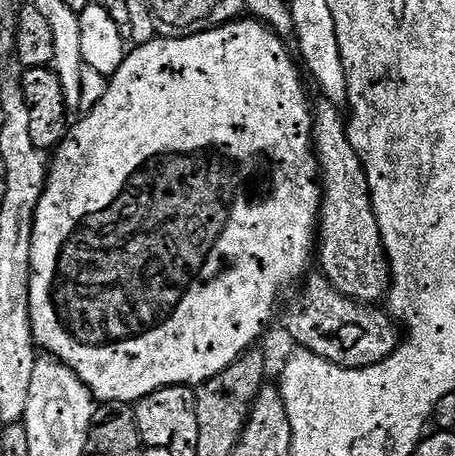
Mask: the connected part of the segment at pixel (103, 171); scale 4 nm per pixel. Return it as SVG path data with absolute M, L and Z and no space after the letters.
M237 20L227 22L224 26L215 26L213 30L207 30L194 36L185 38L162 38L155 37L144 46L135 47L125 57L124 62L118 68L116 74L107 79L105 95L98 101L93 110L85 113L80 119L81 122L73 121L64 139L56 147L50 158L48 168L48 182L44 185L38 208L34 216L34 232L32 233L32 243L30 244L30 324L32 325L32 341L36 343L41 351L47 352L51 357L66 363L72 371L82 380L82 384L91 392L93 399L97 403L106 402L127 402L135 404L148 394L153 394L156 390L161 390L167 386L192 386L210 380L222 372L245 350L253 349L257 345L256 337L268 326L268 321L272 318L272 313L276 310L276 301L280 298L280 293L287 288L291 282L299 283L301 279L309 273L308 261L314 258L314 243L318 238L318 219L320 217L320 180L318 177L318 167L316 164L316 151L312 149L312 107L313 103L308 102L308 94L304 91L305 79L302 77L301 67L297 59L288 55L285 39L278 37L272 30L269 30L263 22L255 20Z

